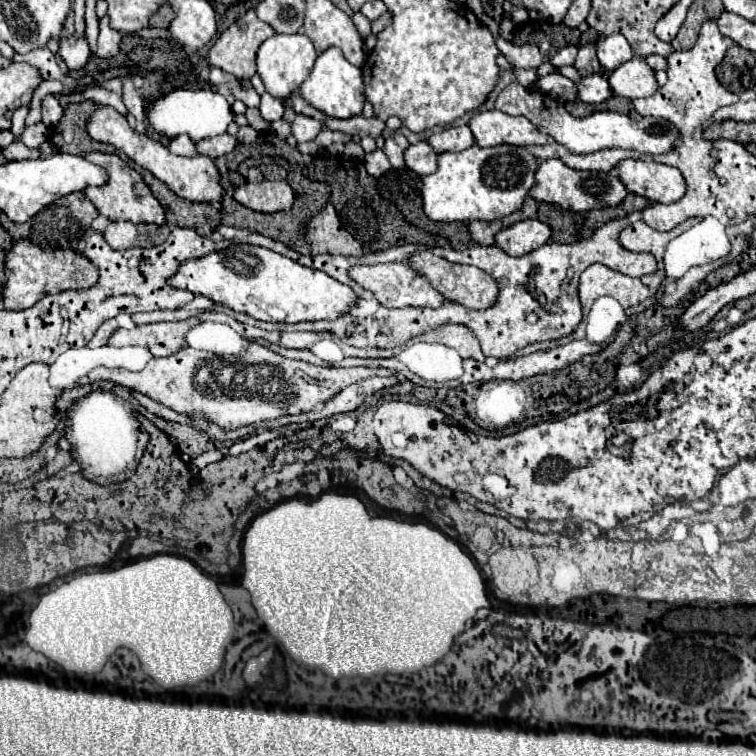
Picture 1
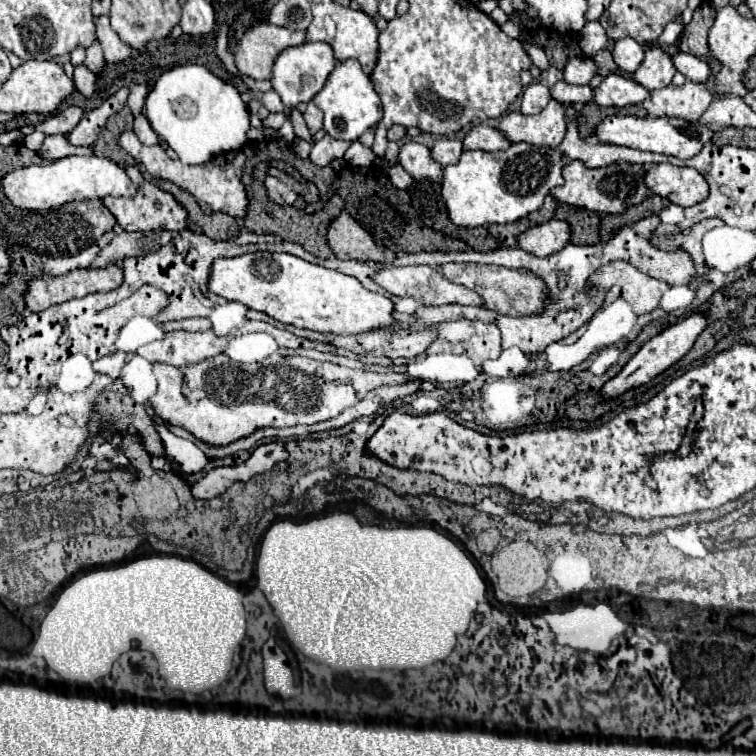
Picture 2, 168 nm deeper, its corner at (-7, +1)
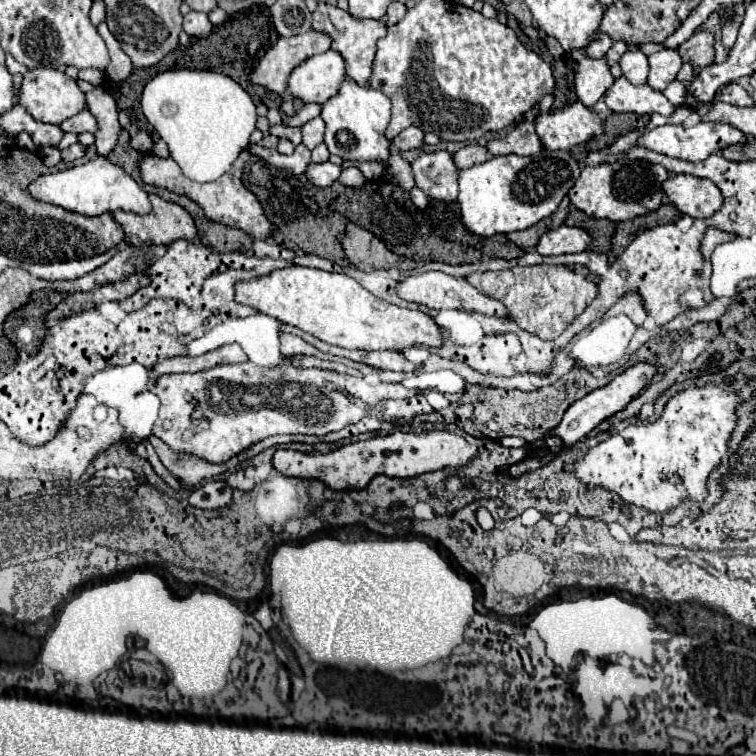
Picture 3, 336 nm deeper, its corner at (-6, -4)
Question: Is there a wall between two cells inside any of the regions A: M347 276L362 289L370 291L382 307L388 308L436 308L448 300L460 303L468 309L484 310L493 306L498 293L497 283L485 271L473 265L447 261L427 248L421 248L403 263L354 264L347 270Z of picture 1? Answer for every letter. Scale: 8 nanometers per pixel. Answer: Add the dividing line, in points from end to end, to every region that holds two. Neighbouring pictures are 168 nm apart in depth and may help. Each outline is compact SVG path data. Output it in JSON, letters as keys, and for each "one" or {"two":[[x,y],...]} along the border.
{"A":{"two":[[403,262],[408,264],[418,274],[422,274],[436,290],[448,299]]}}

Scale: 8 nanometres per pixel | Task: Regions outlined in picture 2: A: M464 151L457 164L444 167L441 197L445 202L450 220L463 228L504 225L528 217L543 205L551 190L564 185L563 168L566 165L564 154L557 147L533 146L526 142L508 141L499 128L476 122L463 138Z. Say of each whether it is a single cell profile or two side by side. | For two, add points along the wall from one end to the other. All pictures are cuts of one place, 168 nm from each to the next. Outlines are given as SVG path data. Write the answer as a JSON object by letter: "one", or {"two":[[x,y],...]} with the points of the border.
{"A":{"two":[[512,142],[506,149],[495,151],[466,149],[464,151]]}}

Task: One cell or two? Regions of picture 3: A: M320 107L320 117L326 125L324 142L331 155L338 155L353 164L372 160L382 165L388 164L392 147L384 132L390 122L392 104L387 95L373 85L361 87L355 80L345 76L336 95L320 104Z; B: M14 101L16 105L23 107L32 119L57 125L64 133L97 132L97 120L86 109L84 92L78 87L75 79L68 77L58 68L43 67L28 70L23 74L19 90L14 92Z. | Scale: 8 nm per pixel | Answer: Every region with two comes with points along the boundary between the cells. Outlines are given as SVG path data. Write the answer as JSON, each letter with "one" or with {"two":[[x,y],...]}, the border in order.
{"A":"one","B":{"two":[[85,108],[65,118],[57,125]]}}

